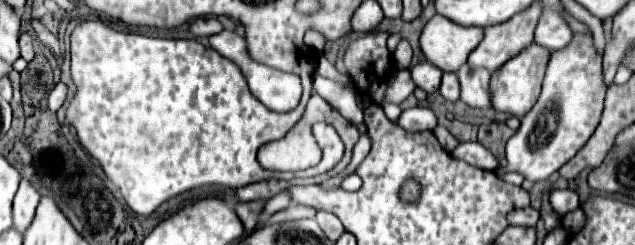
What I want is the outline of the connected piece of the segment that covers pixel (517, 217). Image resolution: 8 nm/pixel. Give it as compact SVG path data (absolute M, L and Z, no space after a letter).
M532 207L513 210L507 216L507 220L511 226L534 227L539 220L539 211Z

